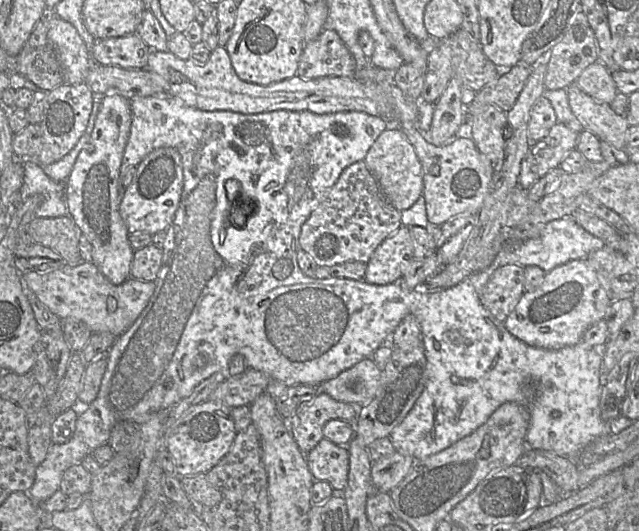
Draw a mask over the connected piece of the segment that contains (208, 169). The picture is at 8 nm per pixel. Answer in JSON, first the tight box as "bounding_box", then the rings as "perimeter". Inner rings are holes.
{"bounding_box":[28,95,610,508],"perimeter":[[[171,95],[139,96],[132,98],[130,100],[130,109],[130,133],[124,150],[119,176],[120,198],[124,189],[132,182],[138,165],[150,152],[161,147],[175,148],[181,155],[183,165],[184,184],[181,205],[184,207],[185,220],[181,227],[175,226],[172,223],[164,232],[163,257],[161,267],[154,281],[154,293],[136,321],[117,338],[109,350],[106,370],[96,399],[77,417],[75,432],[71,440],[64,444],[52,444],[45,460],[36,467],[35,480],[28,494],[38,508],[59,490],[62,476],[70,466],[80,464],[85,457],[91,456],[91,453],[96,448],[108,443],[110,433],[116,423],[120,421],[133,421],[137,424],[142,424],[158,412],[169,410],[182,398],[188,396],[198,384],[214,373],[227,373],[229,361],[235,354],[241,354],[245,358],[248,368],[259,370],[269,377],[270,382],[265,392],[277,399],[282,397],[291,386],[310,385],[319,387],[322,383],[337,377],[341,372],[351,368],[362,359],[371,358],[374,351],[391,336],[398,324],[409,314],[416,317],[421,328],[422,345],[427,360],[428,379],[423,392],[416,400],[412,409],[389,435],[397,452],[409,455],[415,460],[423,460],[437,454],[475,431],[487,421],[499,406],[506,402],[515,402],[526,408],[529,412],[530,424],[526,435],[528,449],[546,450],[562,457],[574,459],[593,440],[610,434],[609,423],[602,418],[600,407],[603,385],[602,349],[586,344],[577,344],[557,350],[549,350],[530,346],[513,336],[505,328],[504,324],[483,306],[481,301],[481,293],[491,275],[496,270],[495,267],[492,267],[494,262],[486,269],[468,276],[460,283],[437,291],[410,290],[401,286],[400,283],[376,285],[370,284],[364,279],[352,280],[334,277],[316,279],[306,276],[301,271],[297,262],[297,254],[301,249],[299,236],[303,224],[328,195],[344,169],[353,163],[363,161],[372,144],[387,128],[386,122],[382,118],[357,111],[327,114],[289,110],[276,110],[257,114],[242,114],[231,111],[203,111],[189,107]],[[229,211],[233,213],[233,216],[240,223],[237,221],[233,223],[232,218],[229,217]]]}

